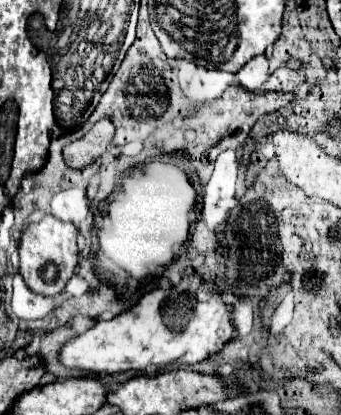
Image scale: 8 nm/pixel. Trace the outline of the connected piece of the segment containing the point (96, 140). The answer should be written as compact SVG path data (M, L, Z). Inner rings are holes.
M102 117L102 121L98 121L90 133L64 147L64 161L74 169L82 169L106 151L112 137L114 125L108 121L108 117Z

